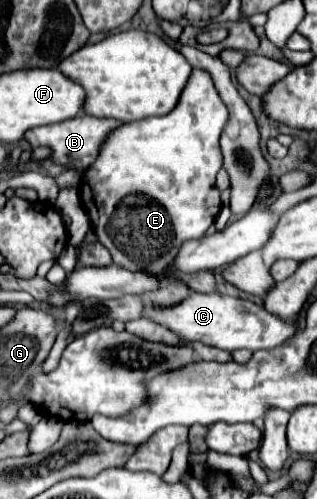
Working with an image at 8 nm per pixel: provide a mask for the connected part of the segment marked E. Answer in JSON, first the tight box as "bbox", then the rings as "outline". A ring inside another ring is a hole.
{"bbox":[79,69,227,273],"outline":[[[193,69],[173,111],[161,117],[123,123],[109,133],[105,145],[99,149],[97,161],[83,173],[79,195],[93,231],[99,243],[109,249],[113,263],[133,271],[145,269],[149,273],[163,273],[175,259],[183,241],[203,237],[213,225],[221,211],[215,177],[223,163],[223,155],[217,149],[225,123],[227,107],[221,101],[211,75],[203,69]]]}

